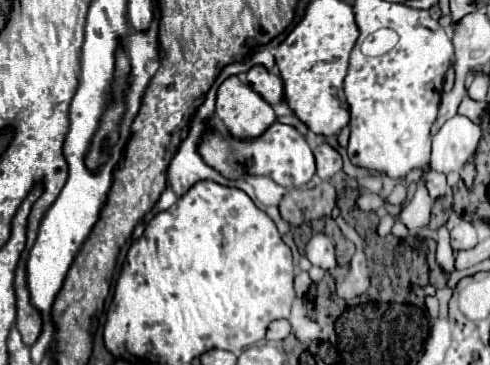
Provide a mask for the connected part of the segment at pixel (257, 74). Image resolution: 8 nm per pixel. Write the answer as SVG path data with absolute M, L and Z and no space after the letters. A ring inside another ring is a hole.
M253 65L247 73L241 73L241 79L271 105L283 103L283 83L277 73L265 69L263 65Z

